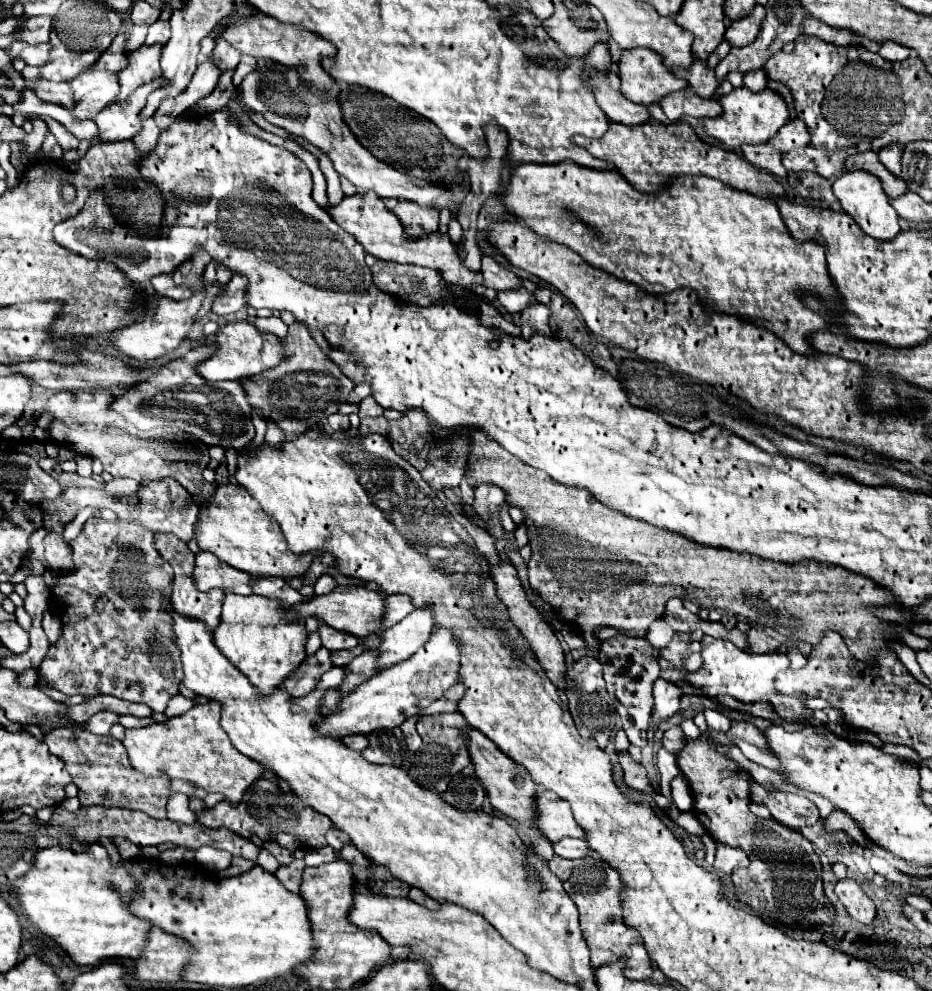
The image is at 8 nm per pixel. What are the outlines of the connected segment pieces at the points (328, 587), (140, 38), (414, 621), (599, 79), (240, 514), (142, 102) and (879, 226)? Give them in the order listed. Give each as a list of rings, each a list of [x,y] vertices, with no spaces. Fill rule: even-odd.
[[[322,575],[322,577],[314,583],[314,595],[328,595],[334,587],[336,587],[336,581],[334,581],[330,575]]]
[[[134,25],[130,31],[128,31],[128,41],[126,41],[126,49],[128,51],[136,51],[144,45],[144,39],[146,39],[146,27],[144,25]]]
[[[428,607],[412,611],[400,623],[386,629],[378,645],[380,669],[388,669],[414,655],[428,641],[432,629],[434,629],[434,617],[428,611]]]
[[[584,67],[584,79],[588,81],[596,103],[608,117],[608,121],[624,123],[624,125],[640,125],[650,119],[650,113],[644,105],[628,101],[620,93],[620,79],[616,73],[616,67],[608,69],[596,69],[596,67]]]
[[[216,485],[216,489],[200,505],[200,525],[196,529],[196,543],[202,551],[214,553],[222,563],[244,569],[252,577],[298,577],[310,567],[314,555],[296,555],[288,549],[280,527],[268,517],[256,499],[240,485]]]
[[[158,77],[150,84],[149,91],[146,85],[136,89],[124,103],[104,107],[92,121],[98,127],[98,141],[100,143],[114,143],[132,139],[142,125],[142,109],[147,103],[148,96],[156,89],[166,84],[163,77]]]
[[[846,171],[842,173],[834,185],[834,195],[838,197],[842,209],[852,215],[852,219],[858,223],[858,227],[876,239],[894,239],[900,233],[898,227],[898,215],[892,209],[892,205],[888,203],[888,195],[884,193],[880,181],[872,175],[872,173],[864,173],[864,171]]]

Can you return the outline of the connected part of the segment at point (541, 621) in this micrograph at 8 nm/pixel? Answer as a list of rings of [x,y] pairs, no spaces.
[[[500,559],[500,563],[492,567],[492,579],[494,579],[494,583],[496,583],[498,597],[500,597],[502,603],[508,607],[508,615],[510,615],[512,623],[514,623],[514,625],[520,629],[520,633],[528,639],[530,649],[532,649],[532,653],[536,655],[536,659],[540,661],[540,665],[546,669],[548,679],[550,679],[556,687],[560,687],[560,689],[564,691],[564,681],[566,681],[566,659],[564,659],[562,643],[558,641],[554,629],[550,627],[550,623],[548,623],[548,621],[532,607],[532,603],[528,601],[526,591],[522,589],[520,579],[516,577],[514,565],[512,565],[508,559]]]

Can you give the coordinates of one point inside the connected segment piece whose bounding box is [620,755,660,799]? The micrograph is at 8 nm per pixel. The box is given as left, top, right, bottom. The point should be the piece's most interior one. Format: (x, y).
(635, 775)

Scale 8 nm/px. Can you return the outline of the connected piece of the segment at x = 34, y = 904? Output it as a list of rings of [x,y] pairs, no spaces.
[[[90,843],[82,853],[60,845],[40,849],[32,869],[22,877],[22,883],[14,887],[14,895],[22,907],[22,913],[34,923],[34,927],[42,935],[54,939],[76,965],[96,967],[108,959],[136,959],[146,945],[150,931],[148,921],[134,917],[128,911],[134,897],[134,881],[124,867],[112,867],[106,849],[98,843]]]

